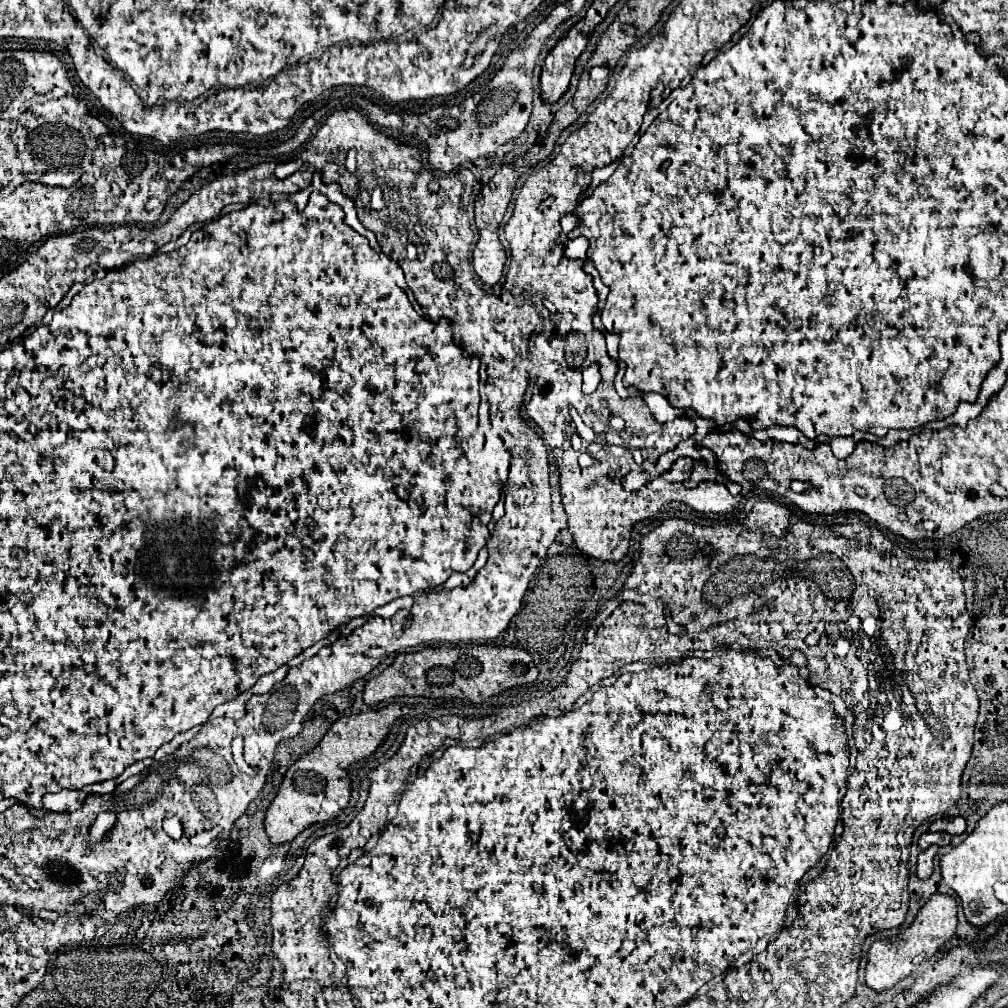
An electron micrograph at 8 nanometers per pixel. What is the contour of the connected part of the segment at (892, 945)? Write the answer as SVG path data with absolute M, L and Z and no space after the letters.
M936 893L930 901L918 911L914 923L904 931L902 937L894 941L874 941L868 951L868 965L866 965L866 985L876 993L892 989L896 983L906 979L916 965L934 957L954 935L956 935L956 899L950 895Z

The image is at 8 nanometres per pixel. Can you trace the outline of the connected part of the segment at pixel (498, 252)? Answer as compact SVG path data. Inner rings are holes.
M478 241L472 253L472 265L482 283L496 285L502 277L506 253L498 241Z

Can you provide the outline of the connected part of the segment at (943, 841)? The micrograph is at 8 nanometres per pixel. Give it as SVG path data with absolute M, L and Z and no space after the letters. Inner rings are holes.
M924 833L920 839L918 839L918 845L920 849L928 849L930 845L948 845L950 841L950 835L944 835L944 833Z

